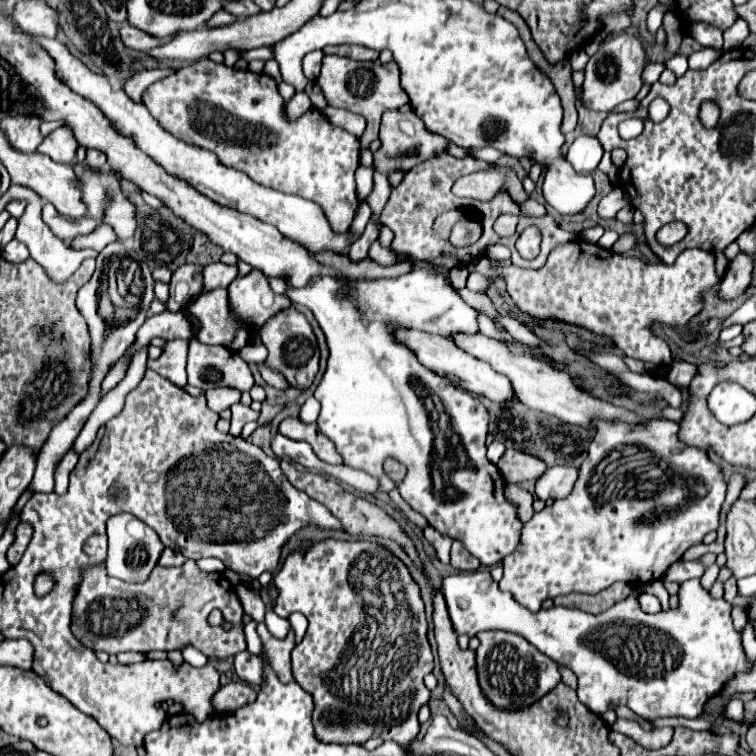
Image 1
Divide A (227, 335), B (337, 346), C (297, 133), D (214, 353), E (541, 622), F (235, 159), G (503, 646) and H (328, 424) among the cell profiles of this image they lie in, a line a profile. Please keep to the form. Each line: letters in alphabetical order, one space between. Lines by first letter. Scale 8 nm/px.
A
B H
C F
D
E
G

